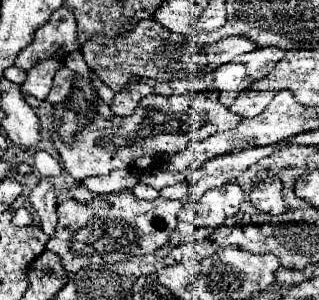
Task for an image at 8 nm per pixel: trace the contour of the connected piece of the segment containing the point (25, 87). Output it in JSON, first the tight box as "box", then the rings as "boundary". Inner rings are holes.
{"box":[20,59,60,99],"boundary":[[[46,59],[26,73],[26,81],[20,85],[24,93],[34,95],[36,99],[46,99],[52,89],[52,77],[60,67],[60,59]]]}

